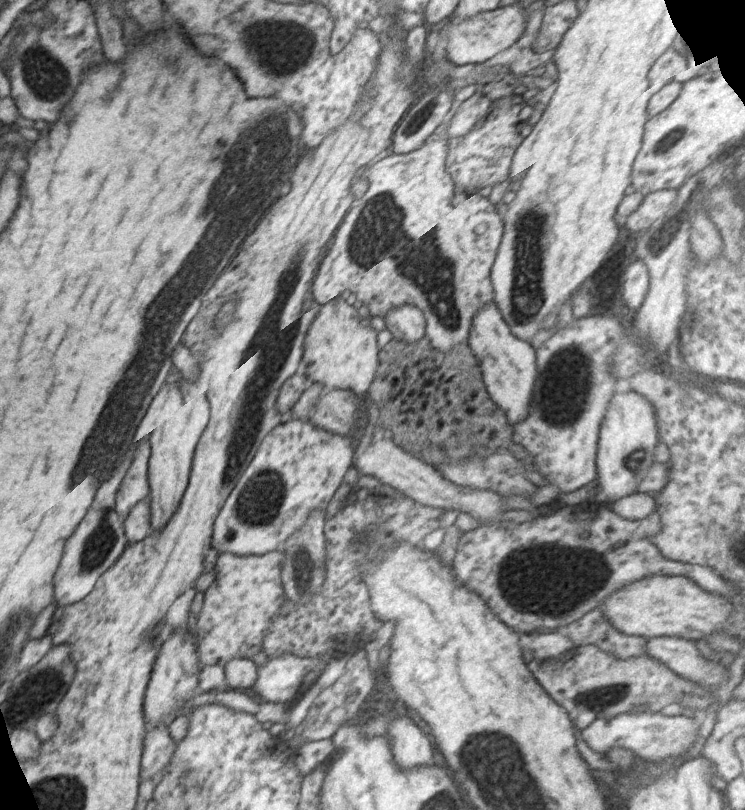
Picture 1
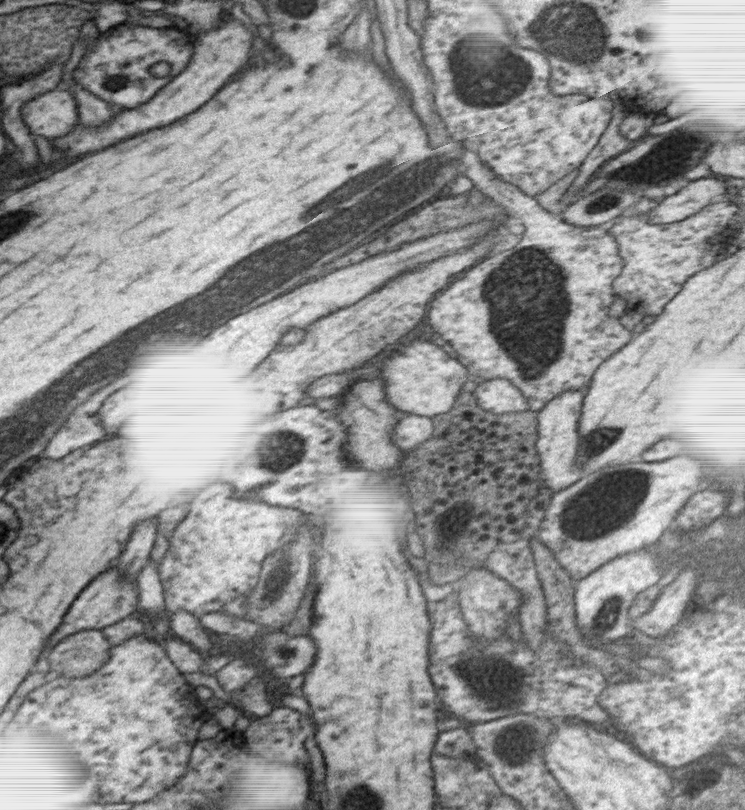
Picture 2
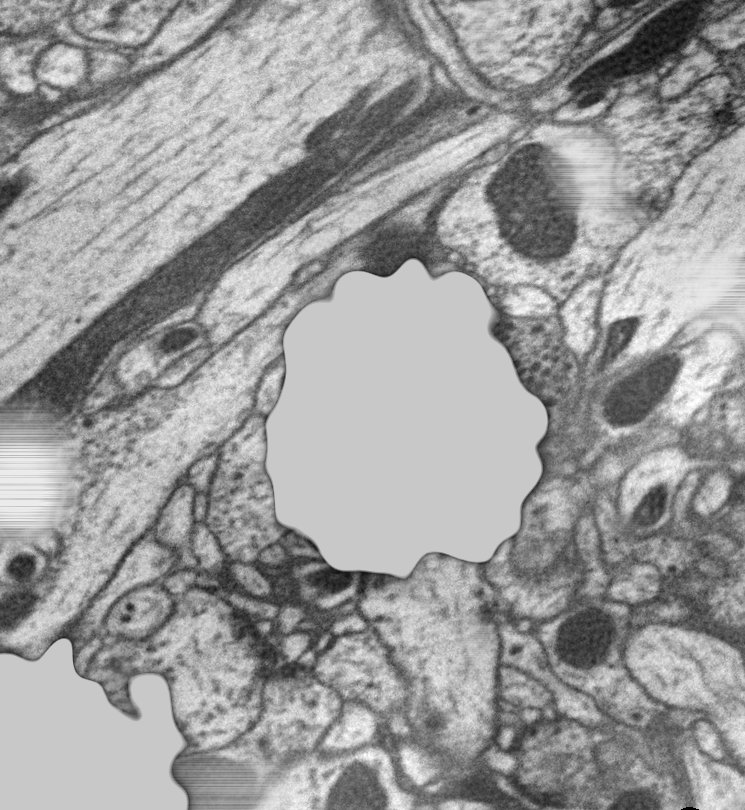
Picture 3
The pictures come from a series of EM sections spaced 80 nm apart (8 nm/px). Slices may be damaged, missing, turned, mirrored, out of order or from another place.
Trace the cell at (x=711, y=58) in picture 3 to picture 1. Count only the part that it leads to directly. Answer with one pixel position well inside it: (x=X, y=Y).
(x=471, y=111)

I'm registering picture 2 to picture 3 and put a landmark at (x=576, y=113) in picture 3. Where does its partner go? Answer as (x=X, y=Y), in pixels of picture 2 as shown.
(x=582, y=222)

